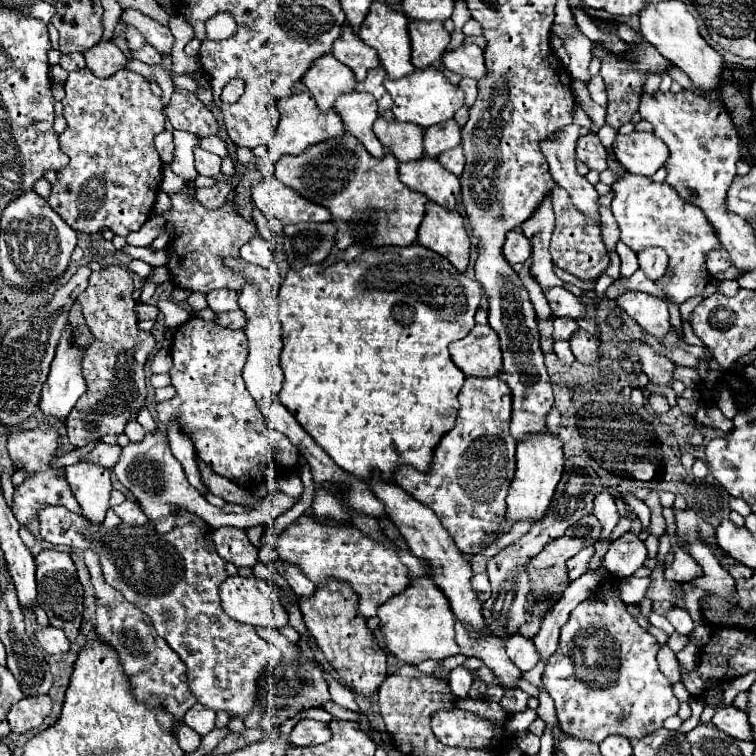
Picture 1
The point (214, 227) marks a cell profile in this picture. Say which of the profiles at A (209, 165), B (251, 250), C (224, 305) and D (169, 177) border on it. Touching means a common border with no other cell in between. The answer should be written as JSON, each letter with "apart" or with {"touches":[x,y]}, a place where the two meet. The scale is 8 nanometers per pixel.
{"A":"apart","B":{"touches":[245,243]},"C":{"touches":[222,287]},"D":{"touches":[178,193]}}

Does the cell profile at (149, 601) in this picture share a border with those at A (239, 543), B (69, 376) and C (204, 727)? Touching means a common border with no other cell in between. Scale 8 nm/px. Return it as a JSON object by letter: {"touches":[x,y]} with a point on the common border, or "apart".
{"A":{"touches":[215,547]},"B":"apart","C":{"touches":[206,706]}}

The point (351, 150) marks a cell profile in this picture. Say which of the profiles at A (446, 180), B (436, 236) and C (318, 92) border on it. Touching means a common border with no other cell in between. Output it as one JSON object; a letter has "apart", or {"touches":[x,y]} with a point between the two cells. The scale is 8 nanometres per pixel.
{"A":{"touches":[408,186]},"B":{"touches":[420,222]},"C":"apart"}

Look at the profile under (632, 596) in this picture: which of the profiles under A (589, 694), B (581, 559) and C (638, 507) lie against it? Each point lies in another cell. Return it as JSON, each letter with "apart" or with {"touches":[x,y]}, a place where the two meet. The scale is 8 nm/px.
{"A":{"touches":[622,601]},"B":"apart","C":"apart"}

